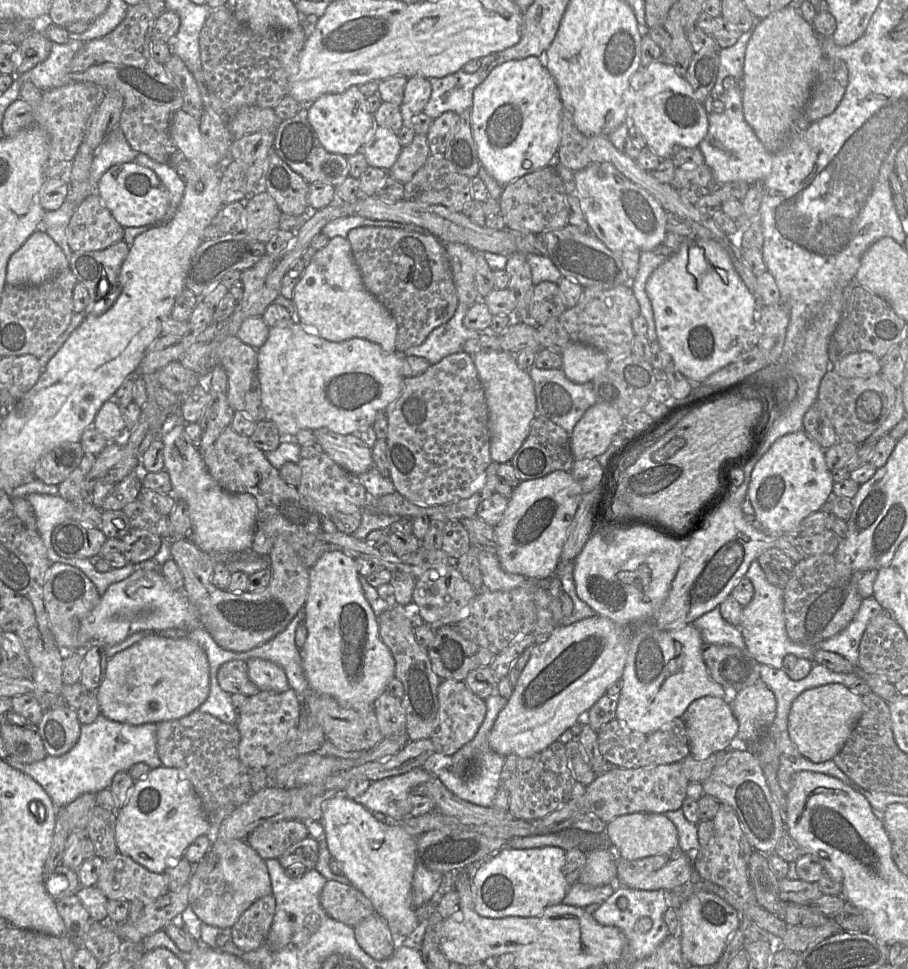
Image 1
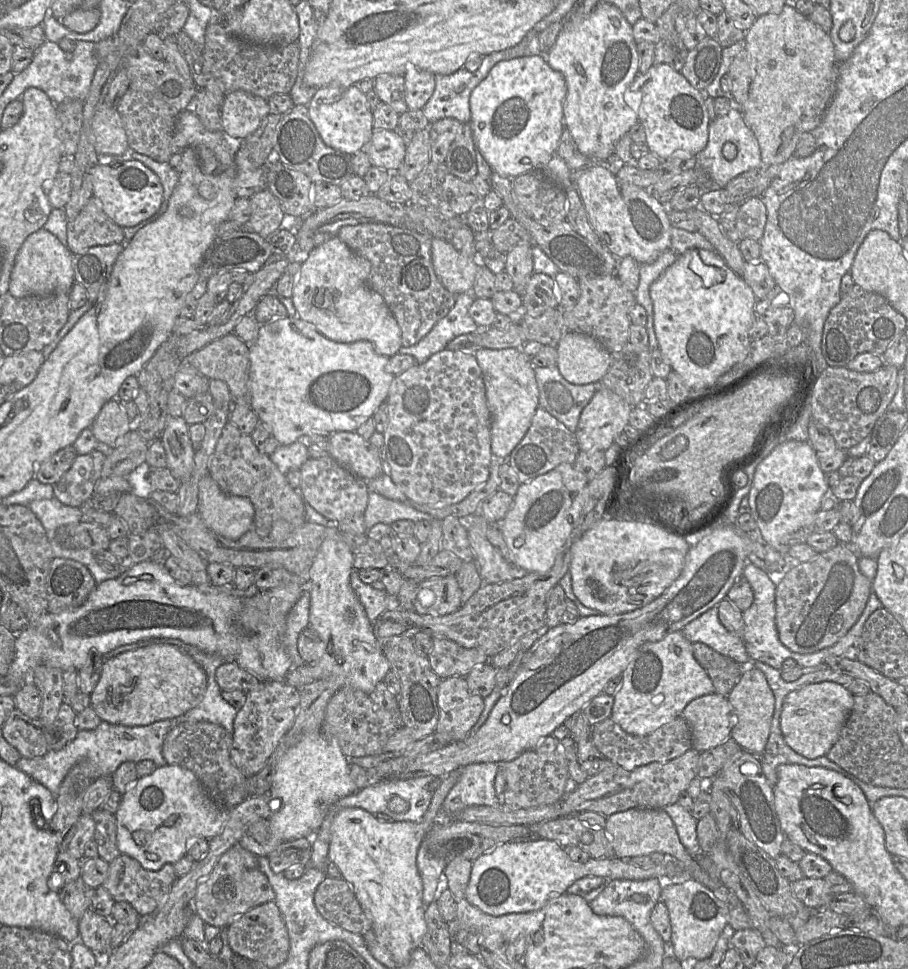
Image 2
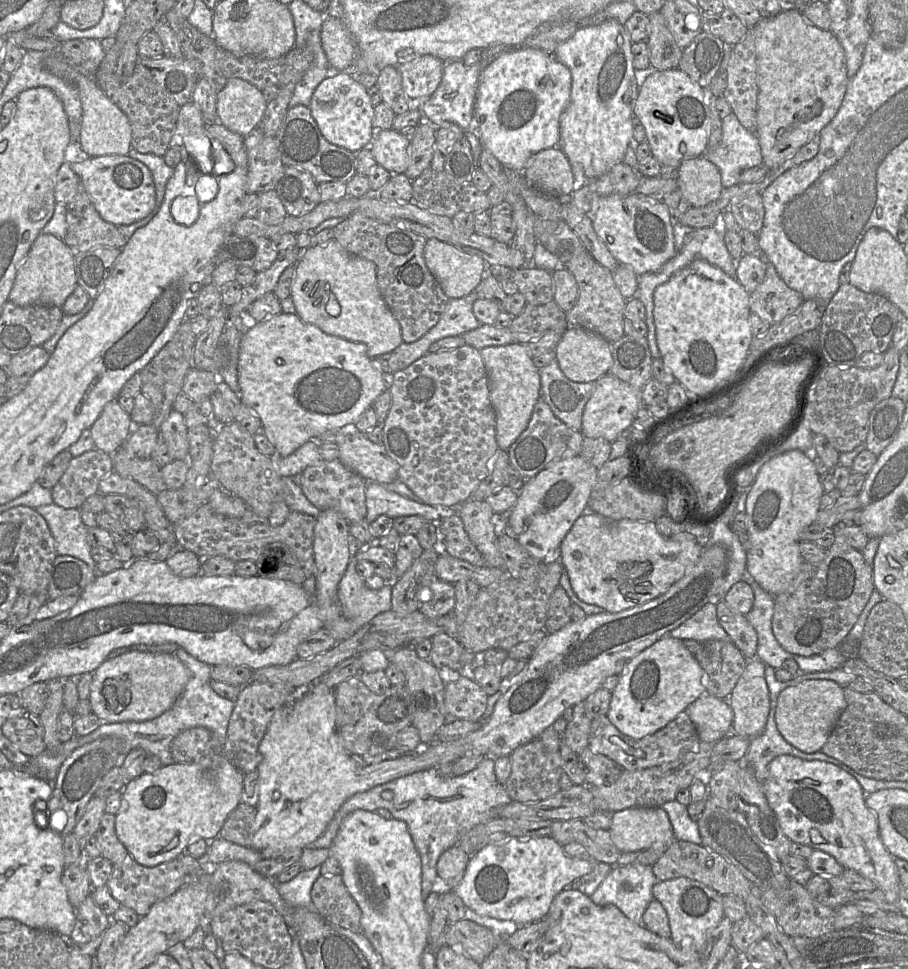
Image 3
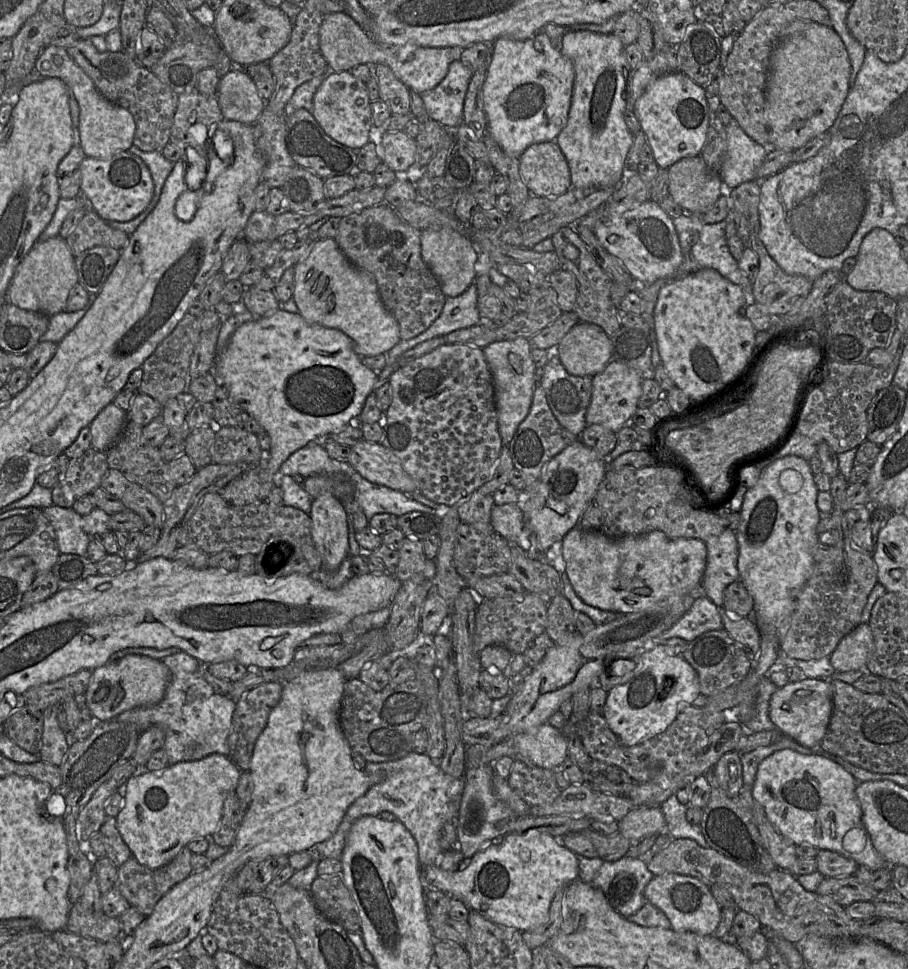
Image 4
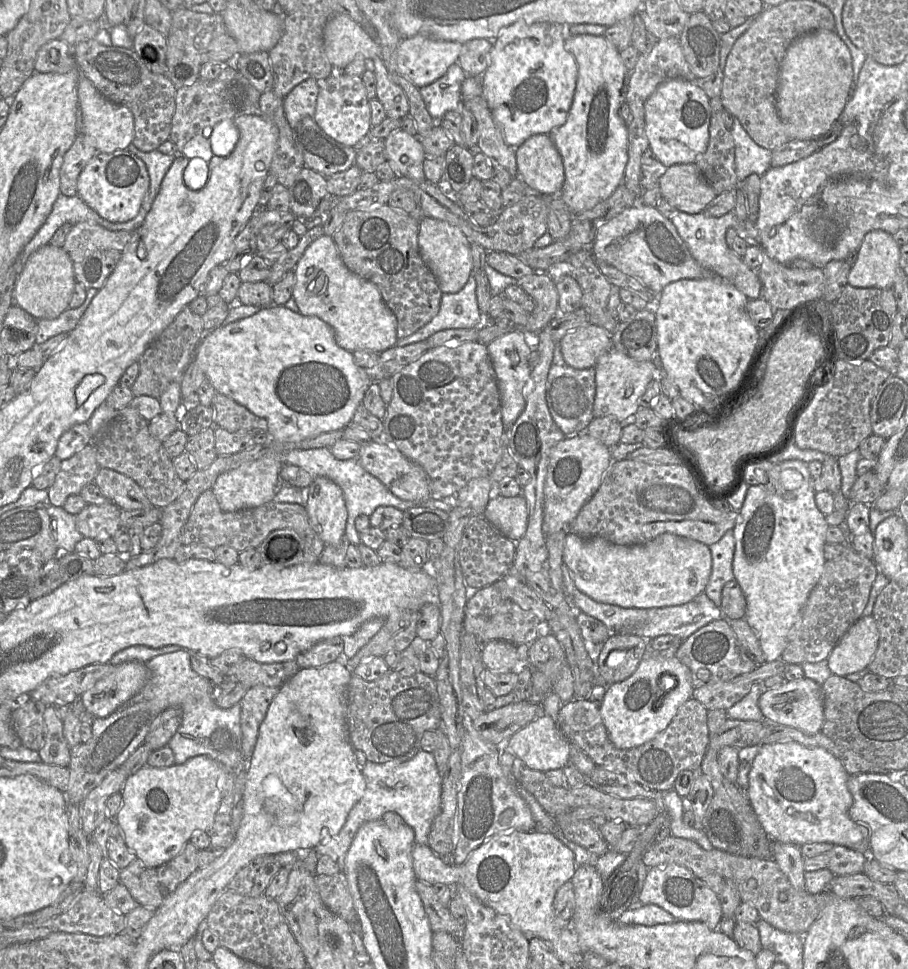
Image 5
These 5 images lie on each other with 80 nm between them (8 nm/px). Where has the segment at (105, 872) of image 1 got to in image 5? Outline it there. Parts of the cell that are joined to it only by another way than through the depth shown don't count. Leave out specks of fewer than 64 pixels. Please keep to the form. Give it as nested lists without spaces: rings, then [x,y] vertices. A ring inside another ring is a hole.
[[[188,842],[174,859],[157,868],[146,867],[139,859],[135,859],[120,871],[119,881],[140,906],[155,912],[176,888],[198,869],[199,851]]]

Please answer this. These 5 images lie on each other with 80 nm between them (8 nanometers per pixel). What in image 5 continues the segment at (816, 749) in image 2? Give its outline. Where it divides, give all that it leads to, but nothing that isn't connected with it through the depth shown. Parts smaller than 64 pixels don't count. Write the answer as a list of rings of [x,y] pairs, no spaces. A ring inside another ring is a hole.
[[[806,677],[785,681],[779,687],[768,689],[760,696],[758,704],[767,721],[796,728],[808,735],[816,734],[822,729],[824,722],[822,687]]]

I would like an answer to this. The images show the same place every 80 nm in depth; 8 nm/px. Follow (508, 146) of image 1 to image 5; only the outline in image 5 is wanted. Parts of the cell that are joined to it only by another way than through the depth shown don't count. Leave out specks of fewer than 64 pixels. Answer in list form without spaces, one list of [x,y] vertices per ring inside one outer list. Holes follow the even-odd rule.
[[[516,22],[492,41],[490,61],[481,76],[482,91],[504,141],[513,148],[532,135],[551,134],[567,120],[578,77],[577,62],[565,49],[567,26]]]

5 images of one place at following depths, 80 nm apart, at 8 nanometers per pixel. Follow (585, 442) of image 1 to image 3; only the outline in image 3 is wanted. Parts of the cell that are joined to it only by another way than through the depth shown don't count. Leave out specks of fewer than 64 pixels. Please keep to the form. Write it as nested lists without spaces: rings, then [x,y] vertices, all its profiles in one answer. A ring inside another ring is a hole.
[[[610,372],[596,381],[595,390],[588,400],[582,417],[581,433],[585,437],[604,438],[613,443],[633,424],[637,411],[642,407],[641,389],[620,380]]]

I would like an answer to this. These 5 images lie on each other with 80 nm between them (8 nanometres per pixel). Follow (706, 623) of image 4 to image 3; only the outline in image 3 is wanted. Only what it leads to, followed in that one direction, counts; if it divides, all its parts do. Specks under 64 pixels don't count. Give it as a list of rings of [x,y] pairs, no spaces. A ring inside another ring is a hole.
[[[713,603],[705,604],[699,611],[668,633],[669,637],[679,640],[696,640],[704,643],[708,640],[731,641],[717,619],[717,608]]]

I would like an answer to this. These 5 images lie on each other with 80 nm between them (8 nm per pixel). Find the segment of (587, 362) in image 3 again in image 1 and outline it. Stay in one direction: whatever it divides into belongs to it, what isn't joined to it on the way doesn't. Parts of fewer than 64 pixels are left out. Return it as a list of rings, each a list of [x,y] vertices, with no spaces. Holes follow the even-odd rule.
[[[571,341],[561,354],[566,377],[574,383],[593,381],[608,367],[610,360],[605,353],[593,346]]]

